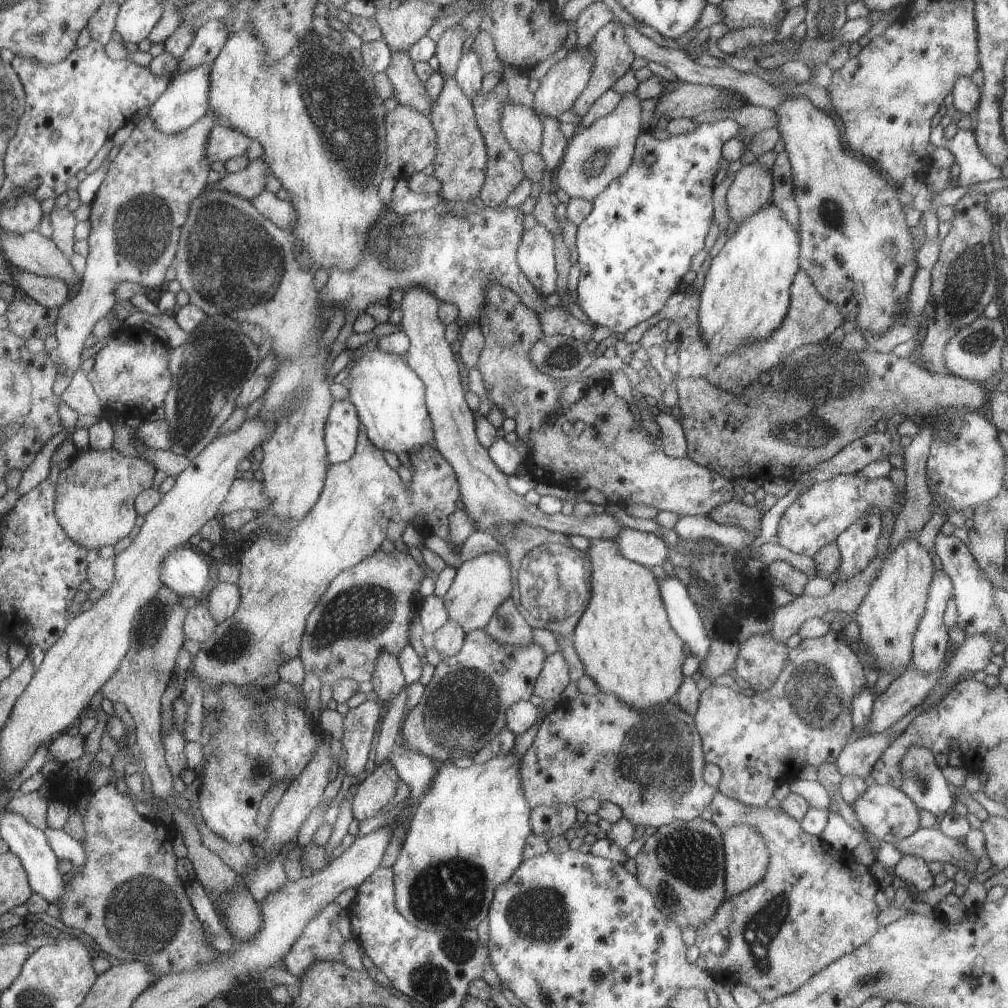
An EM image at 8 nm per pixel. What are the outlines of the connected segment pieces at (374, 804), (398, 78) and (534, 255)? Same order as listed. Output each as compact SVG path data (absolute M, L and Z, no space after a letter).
M390 761L376 767L372 773L363 776L361 784L358 785L357 793L353 798L353 815L359 821L378 815L384 806L393 800L392 797L396 796L400 784L402 784L401 778Z
M391 50L391 53L391 63L385 73L394 87L393 98L400 105L415 108L428 115L432 111L434 100L428 95L424 82L417 75L416 62L408 51Z
M540 224L525 232L518 261L525 275L544 297L557 292L557 270L554 260L554 238Z

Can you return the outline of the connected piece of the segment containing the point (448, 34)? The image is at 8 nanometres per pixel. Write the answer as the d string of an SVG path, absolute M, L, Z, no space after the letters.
M462 21L456 26L449 28L444 32L438 41L435 56L439 62L439 73L445 77L454 77L462 56L461 35L463 34Z

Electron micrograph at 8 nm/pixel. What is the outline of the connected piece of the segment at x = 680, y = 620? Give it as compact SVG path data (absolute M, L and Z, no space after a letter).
M668 575L661 580L661 597L665 603L670 624L690 647L691 654L700 660L699 670L692 675L694 680L698 680L702 676L701 666L708 654L711 640L702 623L697 604L689 595L687 586L677 577Z

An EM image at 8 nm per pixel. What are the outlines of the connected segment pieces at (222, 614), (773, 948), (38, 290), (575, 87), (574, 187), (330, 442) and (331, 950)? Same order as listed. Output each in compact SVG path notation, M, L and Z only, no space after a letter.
M218 582L207 596L205 605L217 624L224 622L238 608L239 588L237 585Z
M716 790L708 809L712 811L712 822L723 831L738 825L753 828L765 841L772 857L765 878L760 883L740 895L732 895L718 907L712 918L697 926L695 944L699 947L700 955L705 956L706 968L713 970L714 952L714 956L724 962L724 981L728 978L747 984L759 994L762 1002L769 1003L777 997L796 992L817 972L841 956L856 951L880 930L880 908L874 900L878 886L870 876L868 866L858 864L852 854L840 852L823 843L820 838L804 832L801 823L780 807L751 807Z
M19 271L13 279L16 288L20 288L47 309L60 308L68 301L70 288L64 279L39 277L26 271Z
M574 48L568 51L566 56L553 64L542 80L539 80L540 86L535 93L535 101L533 102L534 112L540 118L549 116L557 119L562 112L571 110L581 92L589 84L595 65L594 61L594 55L590 52L590 48Z
M633 91L623 92L618 106L592 126L579 128L569 139L567 151L554 174L556 184L570 198L593 201L613 180L620 178L633 164L638 135L643 131L640 101Z
M346 398L336 399L325 424L325 440L328 450L328 461L335 465L356 454L356 436L360 428L361 417L356 414L355 404Z
M327 904L304 928L295 940L298 946L312 946L316 960L342 960L342 945L345 938L336 926L339 914L343 912L340 905Z

